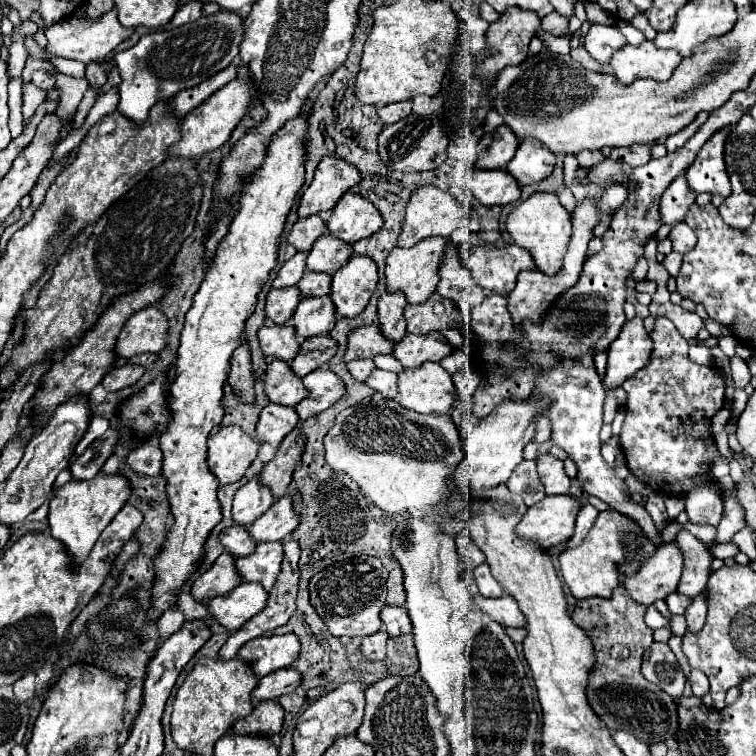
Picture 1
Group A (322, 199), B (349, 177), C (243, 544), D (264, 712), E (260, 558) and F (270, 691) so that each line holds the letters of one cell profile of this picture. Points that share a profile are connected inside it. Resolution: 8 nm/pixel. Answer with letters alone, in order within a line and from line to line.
A B
C
D
E
F

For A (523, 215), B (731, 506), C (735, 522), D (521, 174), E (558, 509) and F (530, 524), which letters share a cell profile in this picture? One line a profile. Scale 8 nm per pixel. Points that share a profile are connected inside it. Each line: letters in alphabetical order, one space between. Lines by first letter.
A
B C
D
E F

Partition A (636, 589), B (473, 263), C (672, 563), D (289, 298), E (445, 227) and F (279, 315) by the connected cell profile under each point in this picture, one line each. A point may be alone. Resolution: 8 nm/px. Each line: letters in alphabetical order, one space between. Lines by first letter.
A C
B
D F
E

